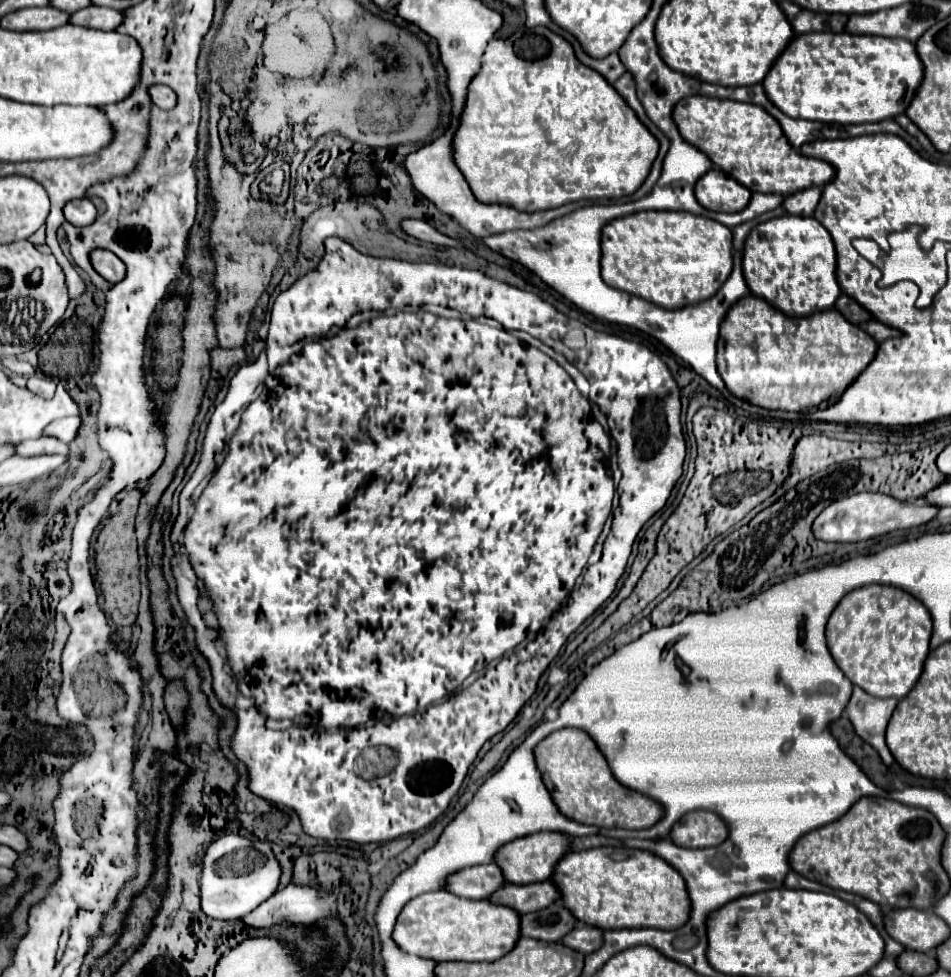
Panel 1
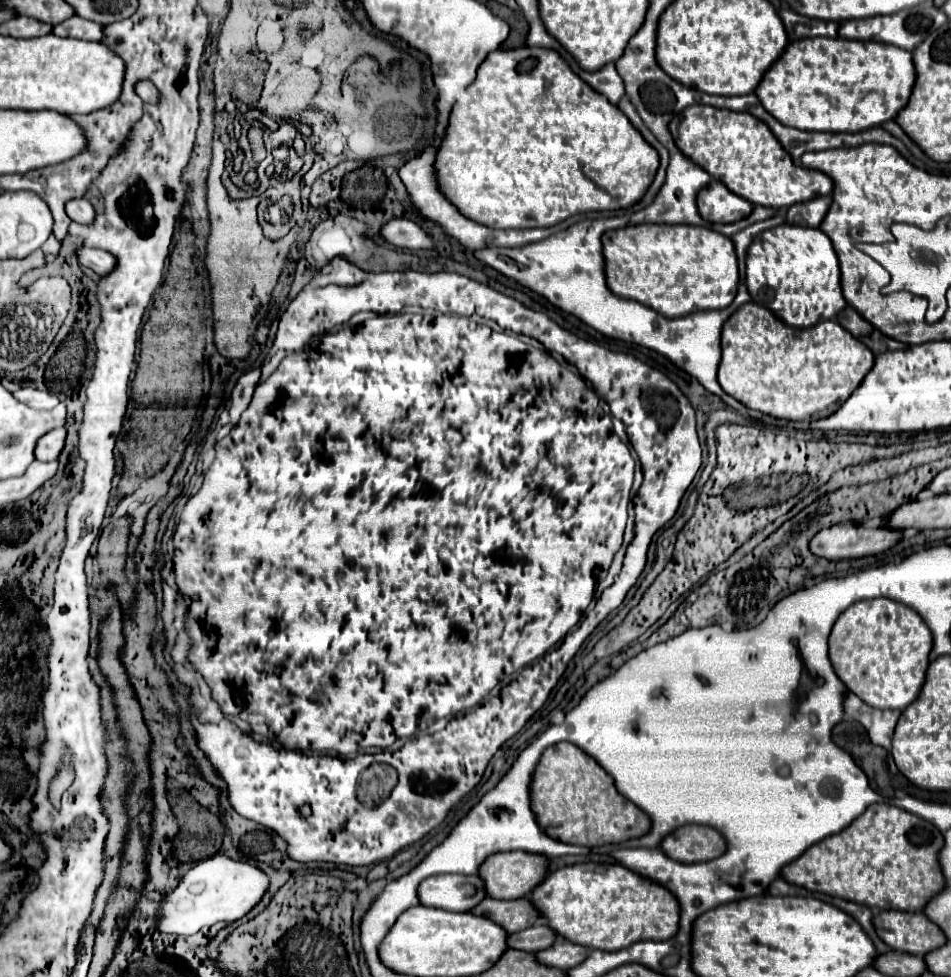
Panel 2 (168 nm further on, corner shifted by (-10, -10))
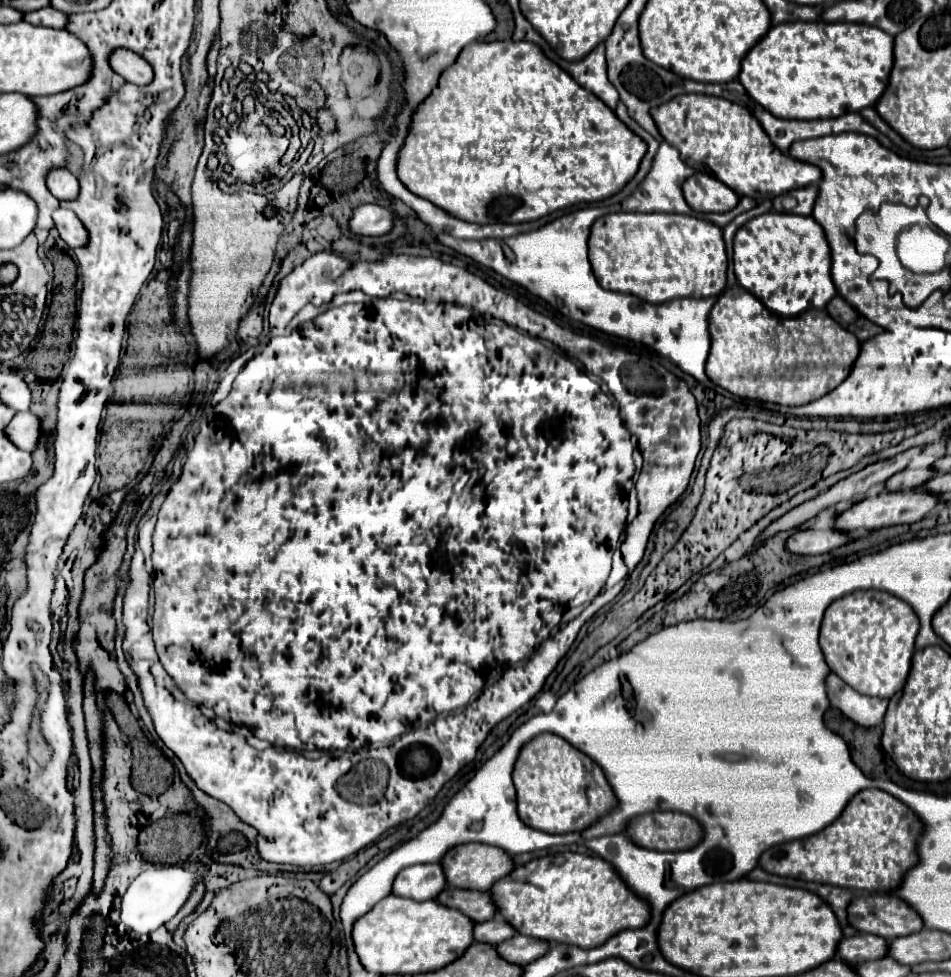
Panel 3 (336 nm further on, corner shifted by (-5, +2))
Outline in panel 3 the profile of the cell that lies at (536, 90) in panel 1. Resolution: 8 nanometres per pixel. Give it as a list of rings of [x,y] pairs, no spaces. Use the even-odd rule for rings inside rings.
[[[474,41],[472,45],[466,45],[456,59],[454,65],[450,65],[442,75],[438,87],[430,93],[430,97],[418,107],[418,111],[412,117],[410,133],[404,141],[404,147],[398,157],[398,177],[400,181],[416,195],[432,201],[440,209],[452,213],[458,219],[470,221],[470,223],[524,223],[524,221],[536,221],[550,215],[556,210],[566,209],[580,203],[592,203],[602,201],[606,197],[616,195],[638,171],[642,157],[646,155],[648,145],[630,131],[604,101],[600,101],[594,93],[588,93],[584,87],[580,87],[562,67],[552,63],[538,45],[532,45],[528,41]],[[498,199],[512,201],[512,209],[492,209],[492,205]]]

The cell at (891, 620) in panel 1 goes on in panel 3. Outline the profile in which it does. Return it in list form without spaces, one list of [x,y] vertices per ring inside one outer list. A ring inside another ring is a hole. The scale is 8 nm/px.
[[[854,591],[836,599],[824,613],[820,647],[828,667],[852,689],[872,697],[892,697],[910,673],[920,621],[914,609],[886,591]]]

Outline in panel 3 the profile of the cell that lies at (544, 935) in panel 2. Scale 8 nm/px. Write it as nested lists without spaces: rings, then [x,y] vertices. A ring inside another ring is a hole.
[[[500,915],[490,919],[490,921],[476,923],[476,927],[474,927],[474,941],[482,941],[482,943],[498,945],[514,935],[516,935],[516,929]]]

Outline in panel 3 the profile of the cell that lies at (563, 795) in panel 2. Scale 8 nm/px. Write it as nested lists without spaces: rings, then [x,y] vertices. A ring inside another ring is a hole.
[[[542,733],[522,747],[512,779],[518,793],[520,819],[546,833],[580,833],[618,807],[602,767],[552,733]]]

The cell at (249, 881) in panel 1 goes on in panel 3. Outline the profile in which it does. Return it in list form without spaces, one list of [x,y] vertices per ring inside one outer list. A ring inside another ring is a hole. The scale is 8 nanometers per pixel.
[[[156,865],[144,873],[140,873],[128,891],[122,897],[122,915],[120,919],[136,933],[150,933],[158,927],[172,921],[172,917],[178,915],[178,911],[186,905],[196,885],[202,885],[204,877],[196,869],[178,867],[178,865]],[[156,899],[156,907],[152,907]]]

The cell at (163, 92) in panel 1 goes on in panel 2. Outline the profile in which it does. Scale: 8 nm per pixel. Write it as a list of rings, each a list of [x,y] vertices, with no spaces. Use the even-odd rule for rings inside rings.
[[[139,81],[135,85],[135,93],[145,101],[145,103],[157,103],[159,99],[159,91],[151,81]]]

